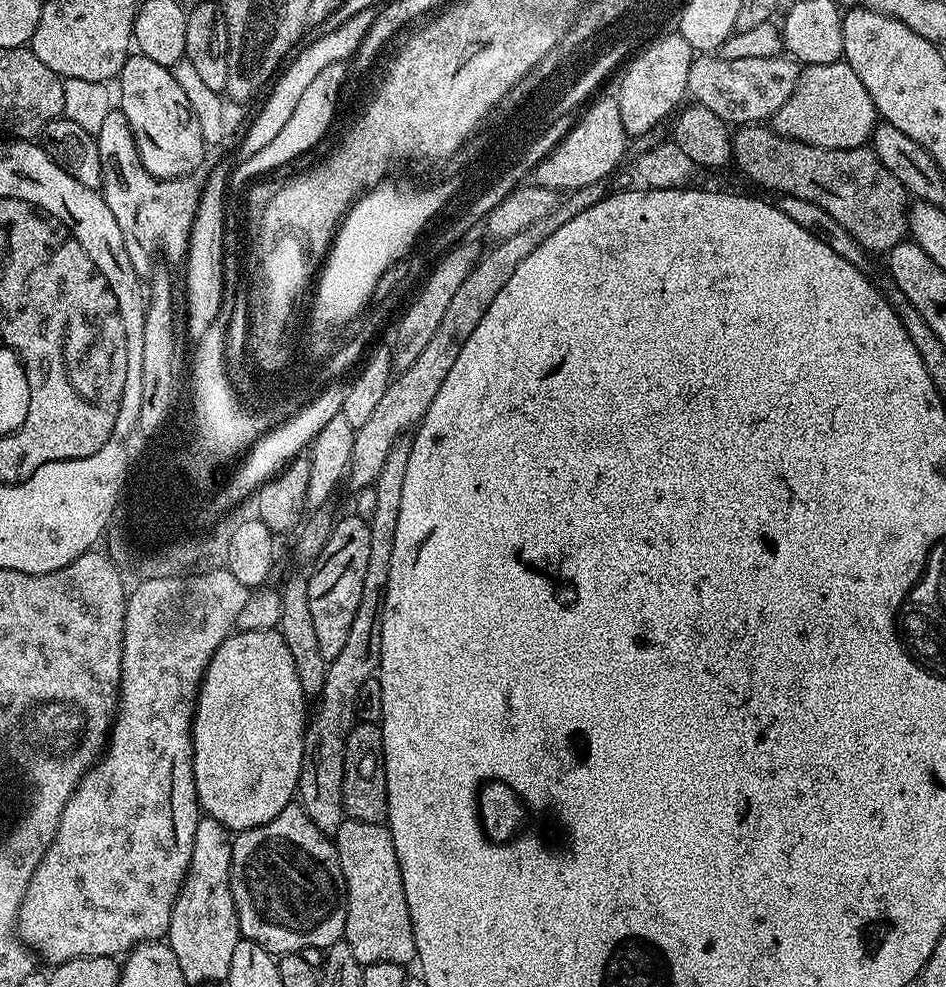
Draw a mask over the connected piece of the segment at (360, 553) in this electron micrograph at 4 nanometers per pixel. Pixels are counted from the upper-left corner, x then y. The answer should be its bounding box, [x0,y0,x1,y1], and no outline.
[307,514,370,662]

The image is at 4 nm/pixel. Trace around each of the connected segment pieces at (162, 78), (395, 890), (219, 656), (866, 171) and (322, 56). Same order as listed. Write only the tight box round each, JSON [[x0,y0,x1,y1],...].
[[118,54,206,180],[334,818,417,966],[192,630,306,834],[732,124,910,254],[252,7,377,140]]

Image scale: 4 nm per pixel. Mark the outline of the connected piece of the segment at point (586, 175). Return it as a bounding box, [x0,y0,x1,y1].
[534,94,630,194]

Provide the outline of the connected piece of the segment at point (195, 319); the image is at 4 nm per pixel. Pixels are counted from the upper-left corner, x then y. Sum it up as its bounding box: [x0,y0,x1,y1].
[184,163,226,341]

